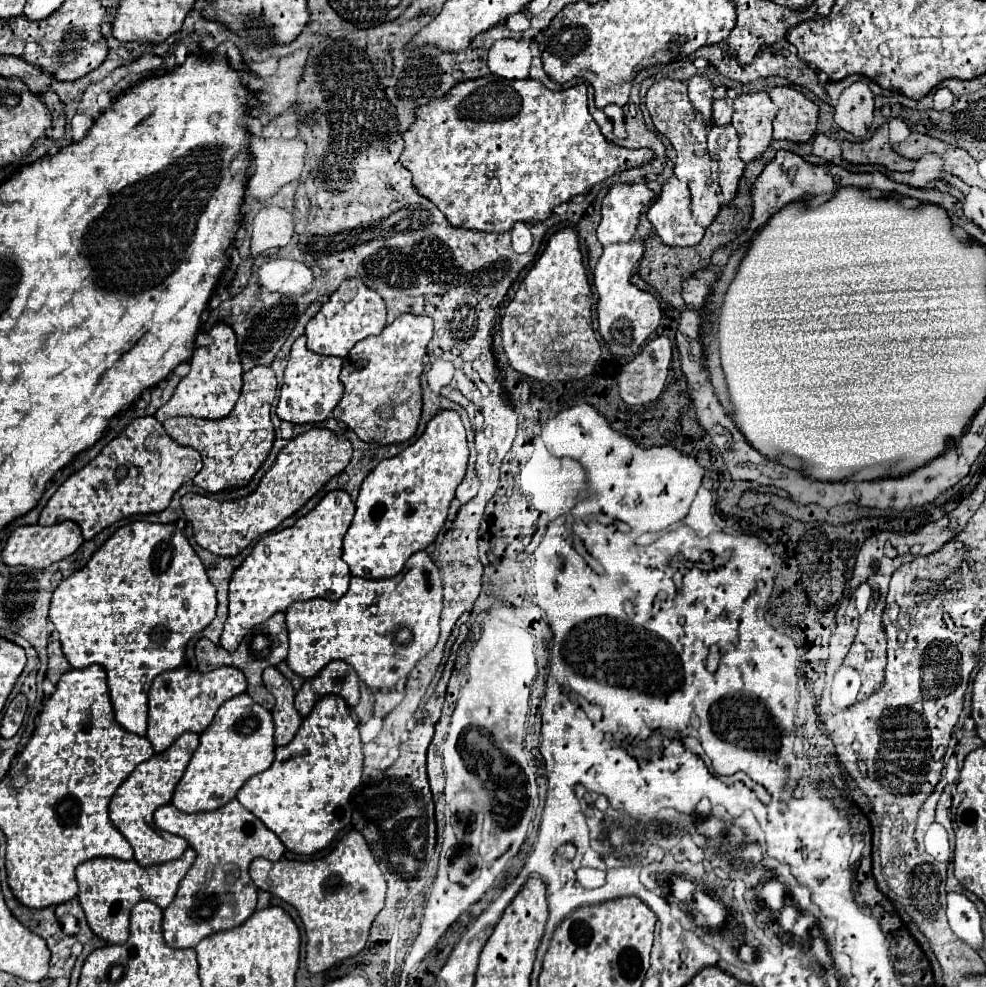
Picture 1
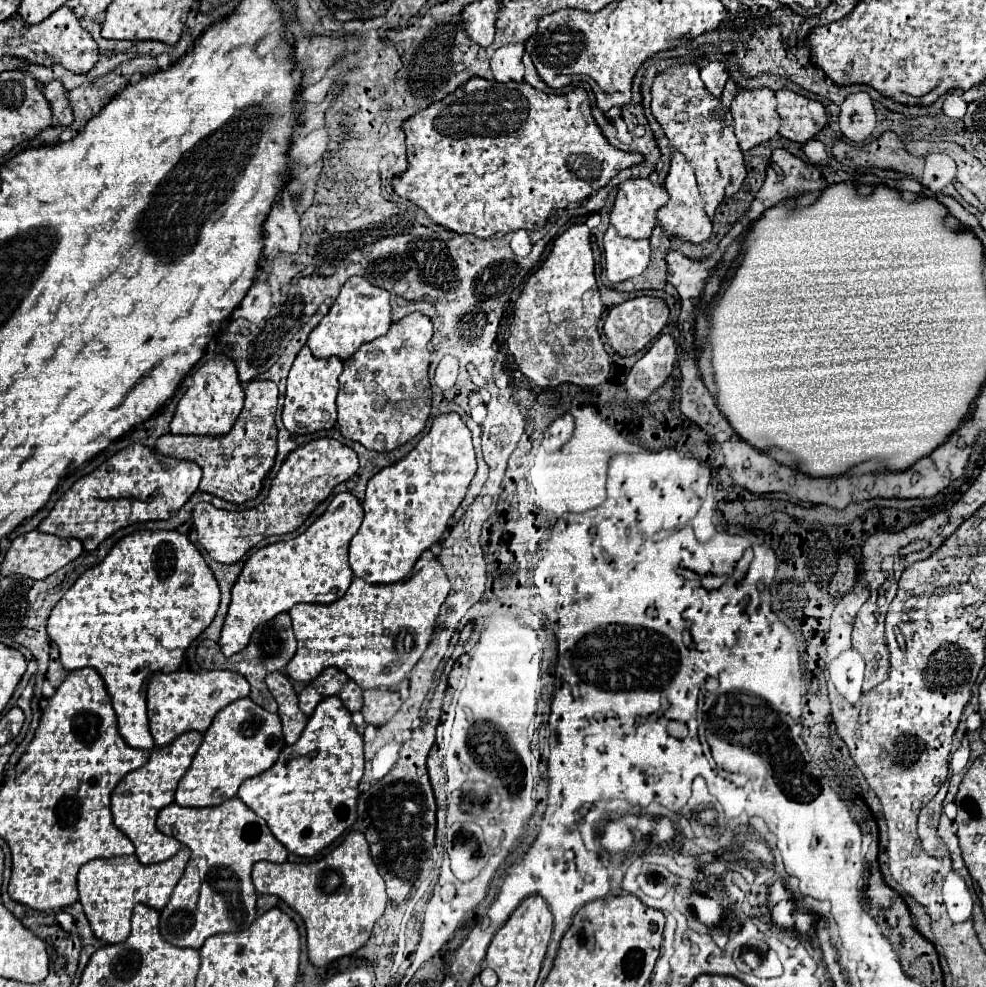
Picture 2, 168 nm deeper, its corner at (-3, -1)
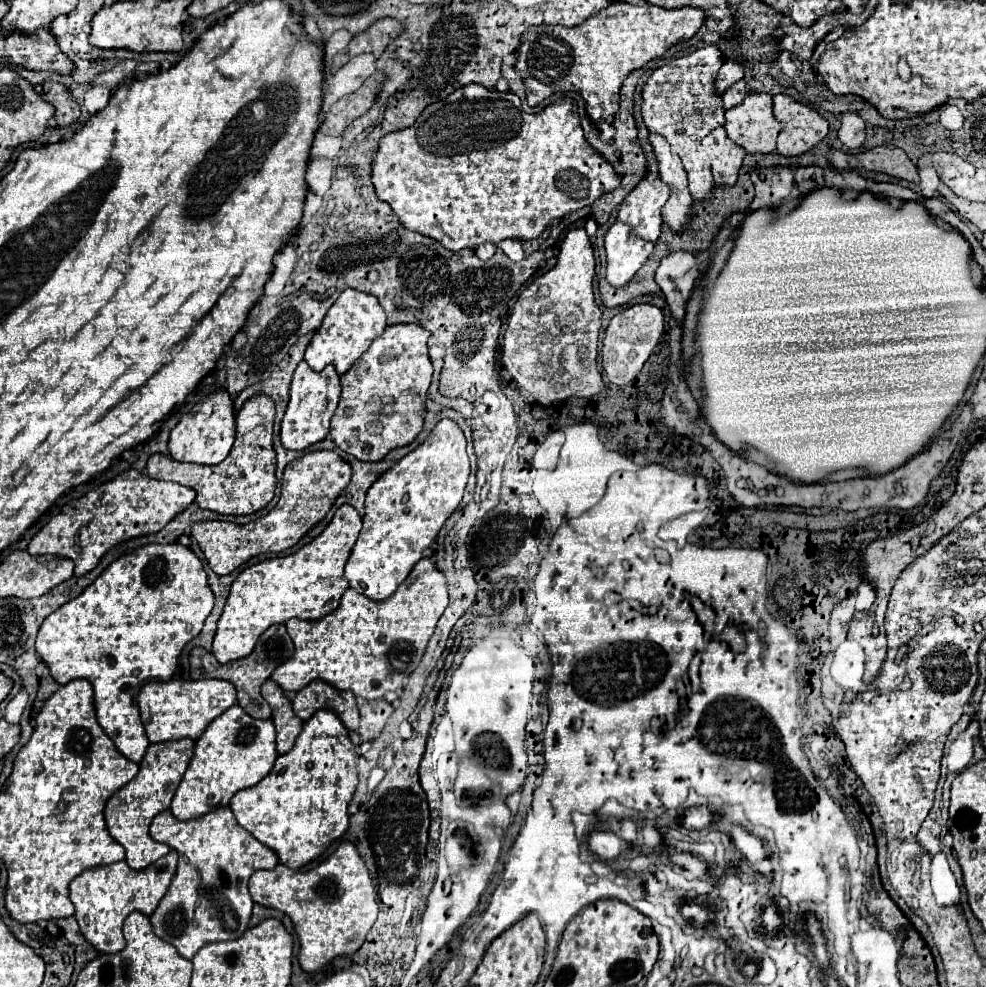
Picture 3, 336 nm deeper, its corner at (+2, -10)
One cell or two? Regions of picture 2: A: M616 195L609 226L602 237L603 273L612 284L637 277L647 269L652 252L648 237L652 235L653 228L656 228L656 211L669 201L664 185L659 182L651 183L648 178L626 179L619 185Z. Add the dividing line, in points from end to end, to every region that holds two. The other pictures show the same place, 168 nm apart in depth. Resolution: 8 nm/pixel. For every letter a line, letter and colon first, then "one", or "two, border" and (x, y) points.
A: two, border (609, 225), (620, 236), (647, 239)

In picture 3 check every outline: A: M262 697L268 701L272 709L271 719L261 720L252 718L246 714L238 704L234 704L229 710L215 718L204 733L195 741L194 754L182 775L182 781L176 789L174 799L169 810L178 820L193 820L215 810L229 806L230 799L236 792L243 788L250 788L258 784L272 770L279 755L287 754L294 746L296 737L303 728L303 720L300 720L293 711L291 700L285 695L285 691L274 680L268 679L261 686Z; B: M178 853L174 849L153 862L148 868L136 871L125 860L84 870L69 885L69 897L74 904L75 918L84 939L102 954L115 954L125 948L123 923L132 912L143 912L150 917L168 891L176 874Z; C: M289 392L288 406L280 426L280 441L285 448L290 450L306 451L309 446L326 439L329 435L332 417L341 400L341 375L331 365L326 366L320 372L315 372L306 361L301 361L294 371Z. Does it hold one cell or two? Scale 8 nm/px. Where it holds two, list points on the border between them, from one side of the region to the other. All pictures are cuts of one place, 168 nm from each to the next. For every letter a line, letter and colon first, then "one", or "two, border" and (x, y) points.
A: two, border (271, 719), (274, 726), (275, 745), (278, 755)
B: one
C: one

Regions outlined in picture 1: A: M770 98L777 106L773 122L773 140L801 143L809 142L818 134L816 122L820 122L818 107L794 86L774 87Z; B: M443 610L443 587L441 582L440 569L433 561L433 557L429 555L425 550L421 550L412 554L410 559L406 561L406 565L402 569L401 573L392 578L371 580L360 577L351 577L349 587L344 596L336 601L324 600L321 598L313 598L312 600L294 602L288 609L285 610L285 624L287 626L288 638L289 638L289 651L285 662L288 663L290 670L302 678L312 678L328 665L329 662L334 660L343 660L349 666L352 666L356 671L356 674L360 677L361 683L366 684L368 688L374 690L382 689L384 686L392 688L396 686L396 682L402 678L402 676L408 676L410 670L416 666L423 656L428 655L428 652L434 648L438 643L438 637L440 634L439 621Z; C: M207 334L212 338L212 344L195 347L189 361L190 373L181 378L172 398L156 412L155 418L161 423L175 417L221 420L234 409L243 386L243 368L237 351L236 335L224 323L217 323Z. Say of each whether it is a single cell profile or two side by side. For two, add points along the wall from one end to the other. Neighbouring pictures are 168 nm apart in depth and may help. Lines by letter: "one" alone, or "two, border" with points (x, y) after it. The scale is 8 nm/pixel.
A: one
B: one
C: one

